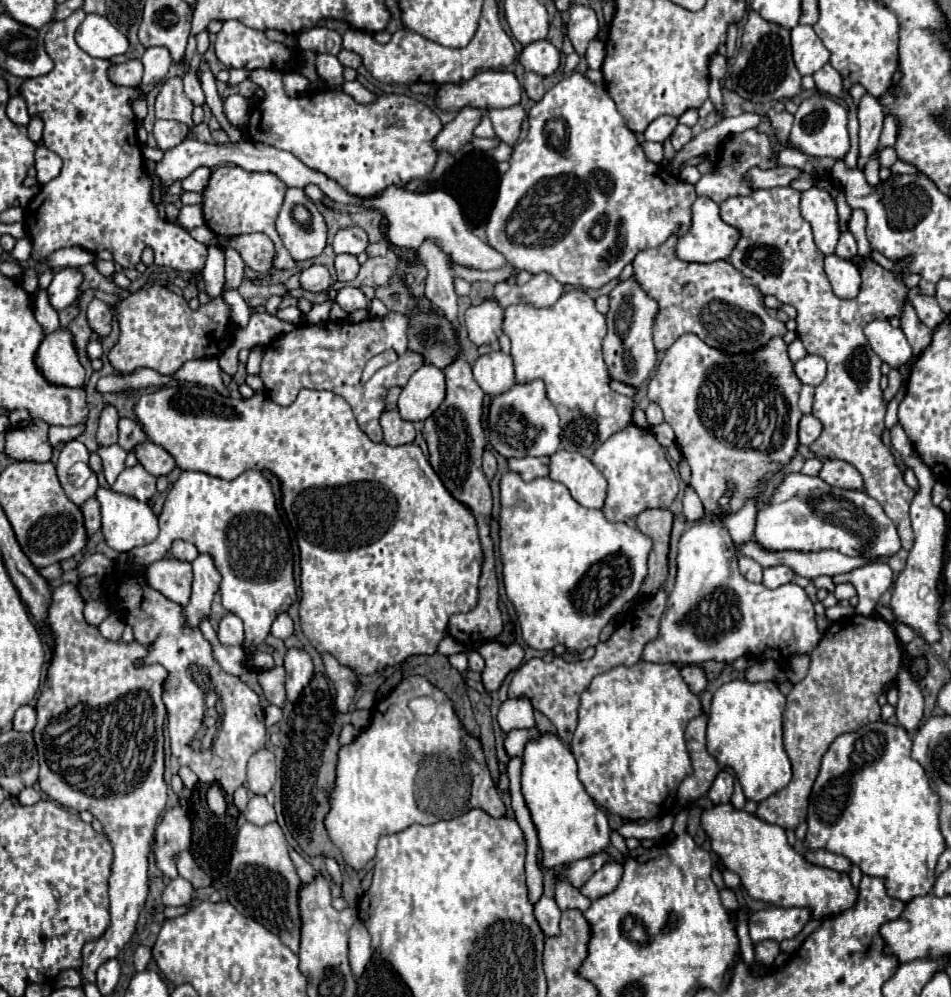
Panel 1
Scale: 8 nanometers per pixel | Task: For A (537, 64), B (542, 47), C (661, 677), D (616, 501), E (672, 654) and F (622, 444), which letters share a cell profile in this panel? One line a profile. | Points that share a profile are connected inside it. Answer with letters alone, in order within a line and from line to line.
A B
C
D F
E

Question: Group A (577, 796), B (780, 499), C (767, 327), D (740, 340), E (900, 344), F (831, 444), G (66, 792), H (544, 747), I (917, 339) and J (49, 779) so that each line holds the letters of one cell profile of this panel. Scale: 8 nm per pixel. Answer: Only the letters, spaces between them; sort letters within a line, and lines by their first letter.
A H
B
C D
E
F
G J
I

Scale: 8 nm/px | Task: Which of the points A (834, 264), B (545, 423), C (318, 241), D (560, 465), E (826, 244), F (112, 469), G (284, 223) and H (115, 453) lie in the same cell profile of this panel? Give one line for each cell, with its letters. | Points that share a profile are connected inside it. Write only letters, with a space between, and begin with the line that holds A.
A
B
C G
D
E
F H

